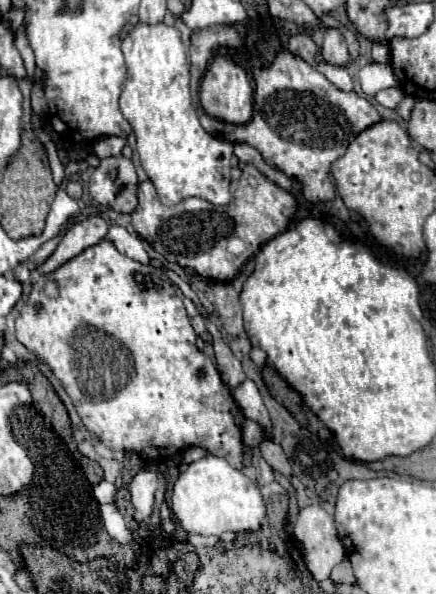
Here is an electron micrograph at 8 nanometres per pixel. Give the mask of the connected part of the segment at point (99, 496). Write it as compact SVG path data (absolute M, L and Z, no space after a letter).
M101 481L99 485L93 487L93 497L99 503L115 503L115 493L117 493L117 487L107 481Z

